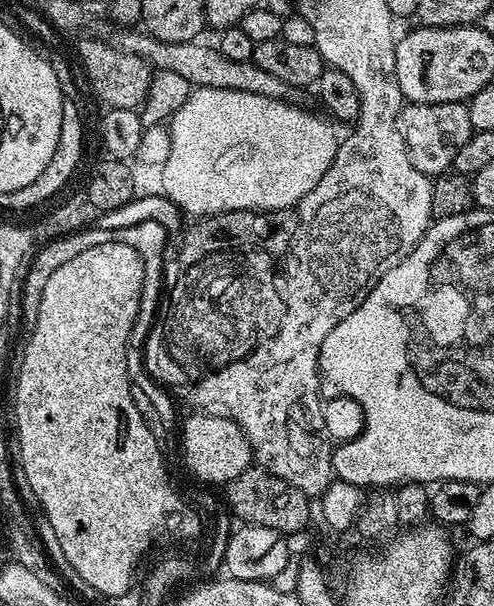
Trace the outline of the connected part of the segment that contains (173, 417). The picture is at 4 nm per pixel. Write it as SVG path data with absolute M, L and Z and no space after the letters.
M146 220L143 223L135 227L129 228L115 228L114 230L108 230L107 228L101 228L97 224L90 225L88 228L76 229L70 233L62 234L61 237L56 237L44 243L36 251L32 257L32 262L29 266L29 270L25 274L25 279L21 287L21 306L22 306L22 323L31 324L39 316L39 300L43 300L43 288L47 288L47 280L51 280L52 274L55 272L55 268L61 267L65 263L66 258L71 256L79 256L79 252L87 252L87 248L95 248L95 244L111 244L112 242L118 242L119 244L127 244L127 248L135 248L135 252L141 254L143 260L143 288L141 289L141 303L139 304L139 312L135 316L135 324L133 325L133 331L129 337L129 343L127 344L127 372L129 373L129 381L136 388L136 391L141 395L143 394L144 401L155 404L157 415L159 420L163 423L163 428L167 428L171 432L176 431L179 426L179 418L177 422L177 406L173 403L173 398L164 390L161 386L156 386L153 383L151 375L145 371L145 341L149 338L149 333L153 330L153 321L157 318L157 305L162 305L163 294L161 298L161 281L167 277L167 271L165 269L165 260L167 257L167 251L165 251L165 241L167 241L167 235L162 225L157 224L154 220Z

